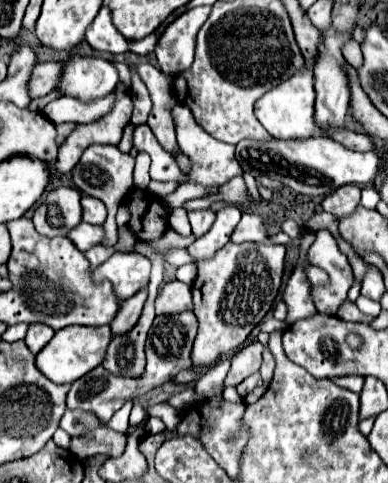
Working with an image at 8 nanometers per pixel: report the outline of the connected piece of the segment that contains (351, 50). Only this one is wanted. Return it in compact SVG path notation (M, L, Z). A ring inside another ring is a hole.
M349 39L345 45L343 45L343 57L345 61L351 65L351 67L359 67L363 63L363 55L361 55L361 49L359 49L359 43Z

